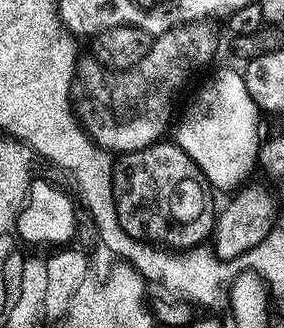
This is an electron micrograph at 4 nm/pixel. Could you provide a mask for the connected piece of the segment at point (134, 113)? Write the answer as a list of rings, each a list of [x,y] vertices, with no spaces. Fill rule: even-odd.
[[[202,24],[171,25],[151,41],[148,52],[134,66],[111,72],[93,57],[77,63],[72,85],[74,117],[103,150],[127,154],[159,141],[171,129],[174,101],[194,70],[214,58],[214,38]]]

